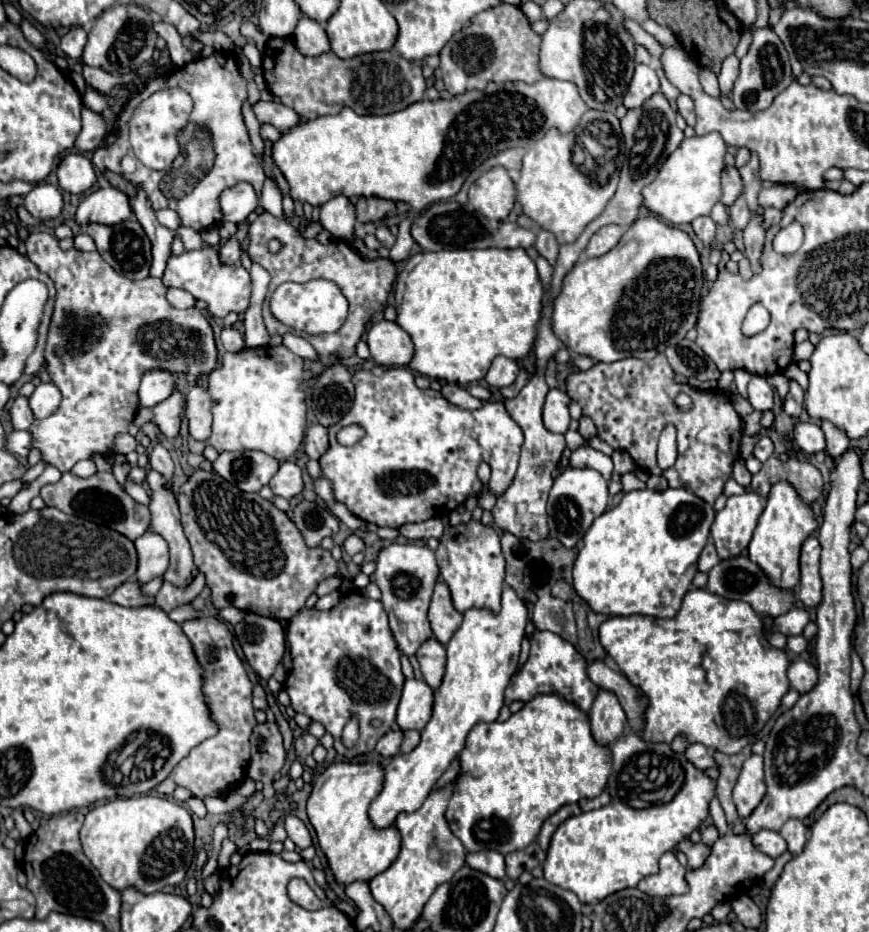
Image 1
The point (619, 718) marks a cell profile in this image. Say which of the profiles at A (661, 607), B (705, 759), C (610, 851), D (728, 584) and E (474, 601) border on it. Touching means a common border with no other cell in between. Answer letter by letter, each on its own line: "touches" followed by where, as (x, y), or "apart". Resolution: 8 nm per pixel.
A: apart
B: apart
C: touches (616, 739)
D: apart
E: apart

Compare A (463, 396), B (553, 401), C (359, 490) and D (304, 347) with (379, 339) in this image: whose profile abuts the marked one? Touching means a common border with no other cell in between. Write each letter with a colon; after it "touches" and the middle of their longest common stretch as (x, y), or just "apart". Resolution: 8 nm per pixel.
A: apart
B: apart
C: touches (394, 366)
D: apart

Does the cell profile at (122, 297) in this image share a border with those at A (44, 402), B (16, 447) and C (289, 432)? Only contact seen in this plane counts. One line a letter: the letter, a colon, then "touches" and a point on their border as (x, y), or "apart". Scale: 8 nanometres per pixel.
A: touches (58, 404)
B: touches (31, 437)
C: touches (212, 371)

